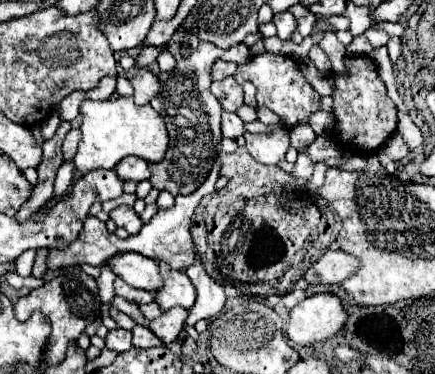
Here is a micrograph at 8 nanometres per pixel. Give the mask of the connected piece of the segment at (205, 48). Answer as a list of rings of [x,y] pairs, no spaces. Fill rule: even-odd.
[[[182,27],[170,39],[168,51],[176,57],[178,65],[170,73],[160,73],[158,79],[160,79],[162,91],[158,93],[158,97],[154,101],[150,101],[150,105],[164,117],[164,121],[168,125],[168,133],[170,133],[170,145],[168,145],[166,157],[160,162],[150,163],[148,167],[152,173],[152,177],[150,177],[152,187],[158,191],[170,191],[176,197],[178,193],[190,195],[198,189],[198,185],[202,185],[202,181],[208,177],[208,173],[218,157],[218,151],[220,151],[222,107],[220,107],[220,101],[210,91],[212,63],[221,59],[240,65],[251,59],[252,55],[244,43],[240,43],[238,47],[234,45],[230,49],[214,49],[214,45],[210,45],[208,41],[202,41],[194,53],[194,51],[190,51],[190,41],[182,33]]]

